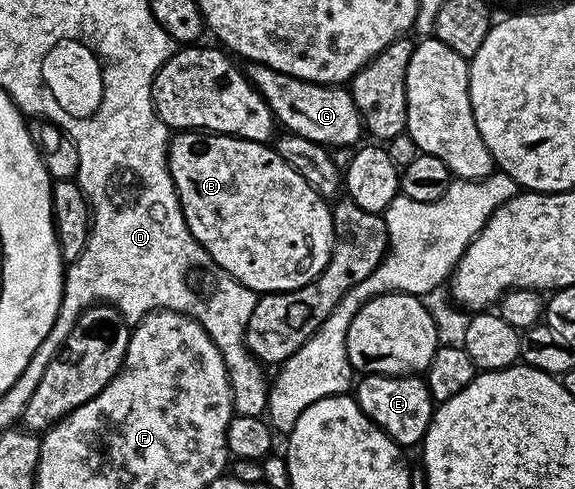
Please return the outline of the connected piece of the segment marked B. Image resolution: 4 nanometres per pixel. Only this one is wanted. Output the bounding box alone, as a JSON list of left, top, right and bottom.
[167,131,337,295]

